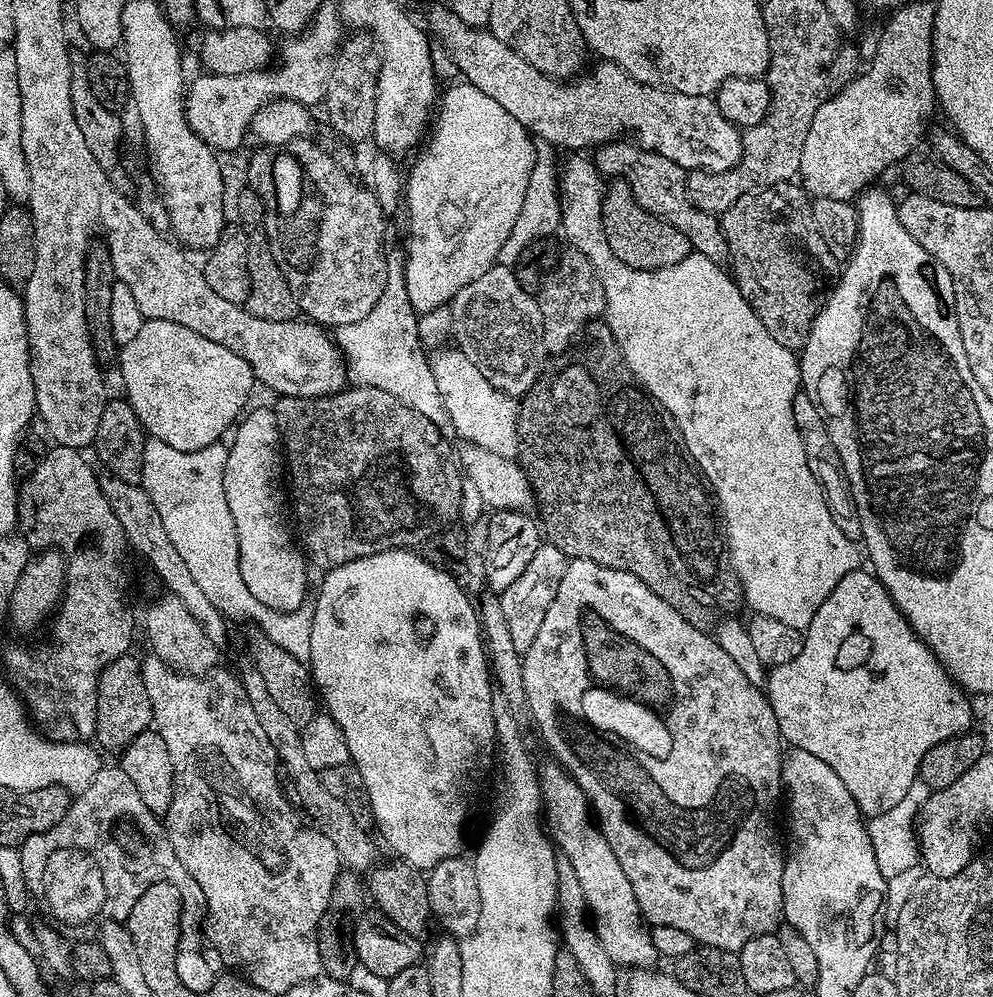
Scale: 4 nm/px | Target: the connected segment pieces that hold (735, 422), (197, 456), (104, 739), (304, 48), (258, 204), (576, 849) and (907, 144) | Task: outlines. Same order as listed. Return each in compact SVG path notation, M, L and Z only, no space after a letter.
M601 246L594 250L594 254L600 268L606 273L604 284L610 294L613 327L620 331L622 350L628 351L631 368L636 368L641 372L644 384L649 384L652 392L657 392L660 400L668 403L668 409L677 415L678 423L683 426L686 442L692 447L692 453L700 460L702 470L708 471L708 477L711 480L716 480L718 495L724 500L726 534L732 535L735 566L740 568L742 573L744 604L753 600L754 604L750 607L753 613L776 618L783 625L807 630L814 614L818 614L818 606L826 602L834 586L838 586L843 576L861 567L862 552L853 541L846 538L846 534L838 530L838 526L834 526L834 518L830 518L830 510L826 506L823 494L820 493L820 483L806 462L806 450L802 450L802 438L798 434L798 426L794 426L792 400L802 388L797 353L791 348L782 346L782 342L770 338L770 330L762 326L758 314L748 305L748 299L736 287L735 279L725 269L724 273L720 269L723 267L717 261L706 258L701 252L694 250L686 258L682 258L682 262L655 270L642 270L622 261L613 262L612 256L604 256L604 249Z
M145 439L142 450L142 478L140 484L150 494L150 502L158 510L158 518L162 518L162 526L166 526L166 534L170 534L170 542L178 549L178 555L186 567L190 569L194 582L198 582L199 588L214 602L214 606L229 621L253 620L259 631L272 639L282 650L286 650L302 661L307 661L310 642L306 638L295 636L291 628L303 629L306 620L300 614L281 614L273 608L267 608L258 598L250 594L246 582L242 582L240 573L240 555L238 554L238 538L234 518L230 514L230 506L226 506L226 490L224 489L224 471L226 470L226 458L228 449L223 443L217 442L206 446L202 450L174 450L174 446L166 446L161 440Z
M129 654L122 658L114 658L114 662L106 665L100 675L94 740L101 749L123 750L127 744L134 742L134 738L138 738L138 734L147 732L153 727L152 699L150 694L146 694L146 682L142 682L141 661L135 660L134 656Z
M324 2L298 38L285 39L288 41L281 48L279 45L275 66L250 74L199 74L193 80L191 77L184 97L184 118L188 129L217 153L223 154L234 151L243 142L244 135L249 135L253 122L269 104L278 100L296 100L309 106L319 105L324 98L336 53L340 51L340 28L339 7L335 3Z
M244 186L236 196L236 216L235 219L240 227L244 228L248 235L248 261L250 262L250 298L246 305L248 312L263 320L297 319L298 309L294 294L290 290L290 282L286 282L286 274L282 274L278 262L274 262L274 254L268 249L264 203L250 186Z
M555 762L540 764L539 779L541 802L543 804L542 820L546 831L559 855L574 866L578 883L586 893L588 914L592 928L598 934L598 942L606 954L618 966L624 964L628 970L648 970L657 963L651 927L640 913L638 902L634 898L634 886L630 886L630 878L622 866L618 866L618 858L614 858L614 850L610 850L610 842L600 832L600 825L594 819L591 804L576 780L568 776L563 768Z
M909 2L901 6L884 28L876 52L871 53L872 65L865 67L853 81L836 95L829 95L818 106L806 146L802 146L802 162L798 173L809 197L855 201L873 183L875 176L899 165L911 152L921 147L920 139L929 131L932 111L938 108L932 77L932 35L936 5Z

